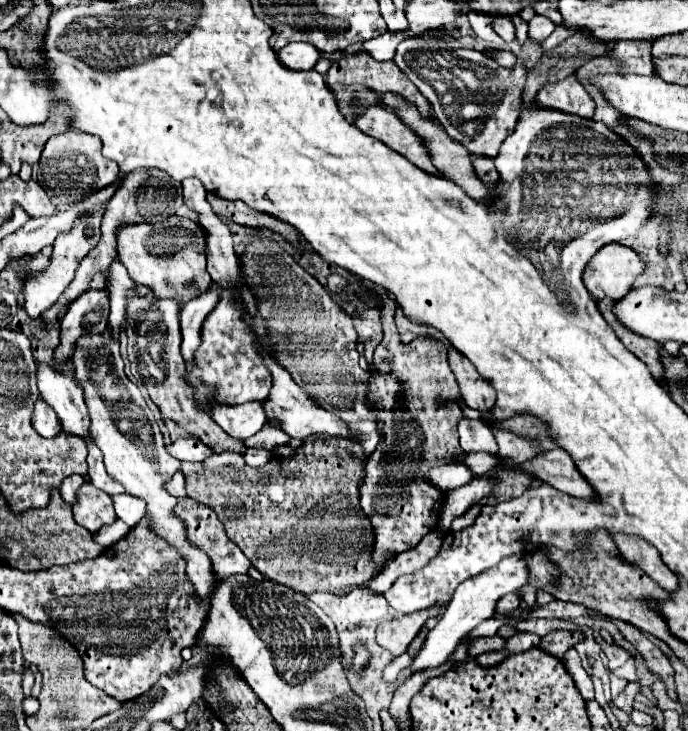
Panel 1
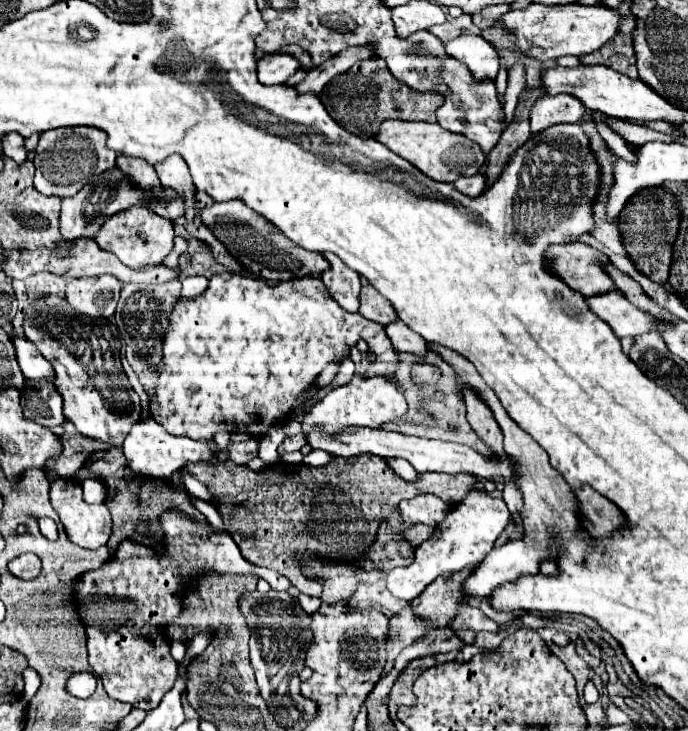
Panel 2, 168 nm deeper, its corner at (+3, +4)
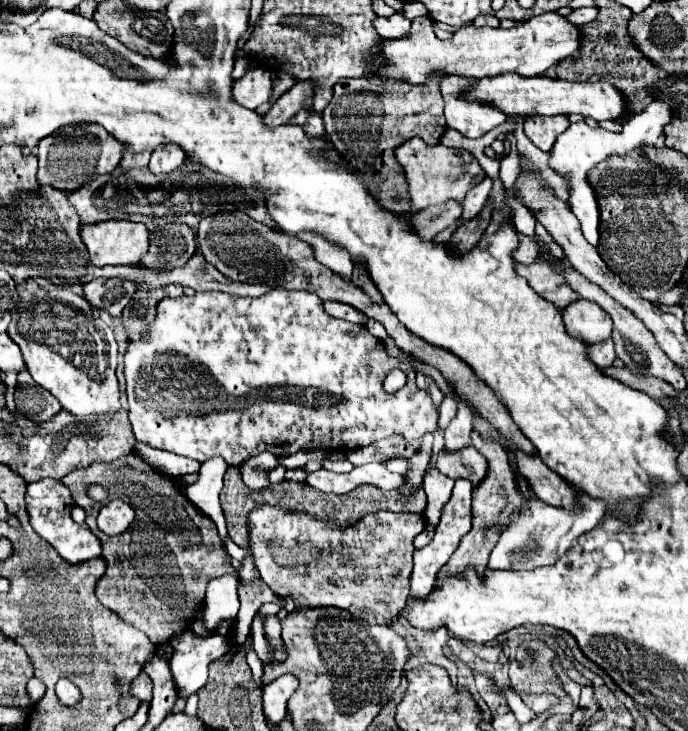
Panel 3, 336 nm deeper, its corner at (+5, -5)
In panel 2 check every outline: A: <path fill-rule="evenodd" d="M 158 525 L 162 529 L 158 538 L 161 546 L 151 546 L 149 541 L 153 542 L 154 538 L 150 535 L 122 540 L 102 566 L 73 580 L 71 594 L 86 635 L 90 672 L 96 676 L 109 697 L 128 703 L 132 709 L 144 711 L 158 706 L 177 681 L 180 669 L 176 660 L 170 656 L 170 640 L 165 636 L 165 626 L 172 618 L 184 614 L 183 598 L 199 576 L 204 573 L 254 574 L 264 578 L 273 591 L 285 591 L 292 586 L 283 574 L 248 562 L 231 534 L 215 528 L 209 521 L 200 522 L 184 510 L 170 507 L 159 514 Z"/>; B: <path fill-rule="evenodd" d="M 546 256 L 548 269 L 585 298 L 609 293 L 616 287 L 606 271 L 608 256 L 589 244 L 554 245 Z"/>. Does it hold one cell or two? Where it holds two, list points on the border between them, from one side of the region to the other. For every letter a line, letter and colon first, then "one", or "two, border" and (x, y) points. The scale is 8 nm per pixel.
A: one
B: one

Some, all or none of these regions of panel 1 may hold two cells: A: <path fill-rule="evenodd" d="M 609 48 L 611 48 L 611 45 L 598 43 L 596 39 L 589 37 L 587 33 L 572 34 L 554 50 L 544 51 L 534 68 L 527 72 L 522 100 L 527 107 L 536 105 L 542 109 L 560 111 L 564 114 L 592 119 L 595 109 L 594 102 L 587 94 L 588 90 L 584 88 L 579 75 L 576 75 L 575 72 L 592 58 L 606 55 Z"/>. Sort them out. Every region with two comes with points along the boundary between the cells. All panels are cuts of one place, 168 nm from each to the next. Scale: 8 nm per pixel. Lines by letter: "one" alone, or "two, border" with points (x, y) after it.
A: two, border (574, 73), (555, 82), (546, 83), (535, 95), (535, 104)

